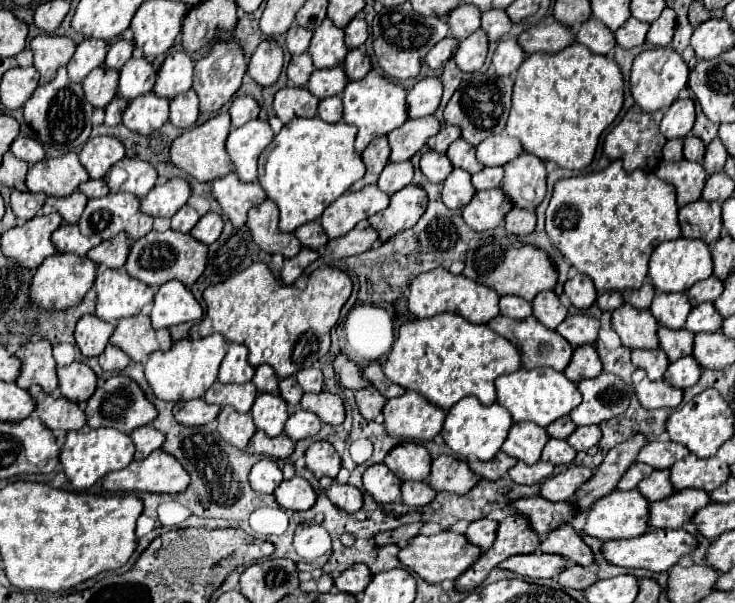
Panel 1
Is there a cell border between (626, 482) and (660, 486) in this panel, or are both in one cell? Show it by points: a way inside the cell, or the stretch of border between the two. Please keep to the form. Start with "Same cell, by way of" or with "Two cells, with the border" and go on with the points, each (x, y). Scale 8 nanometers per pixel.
Two cells, with the border (636, 489), (636, 487), (640, 484), (640, 481), (647, 479), (655, 470)

